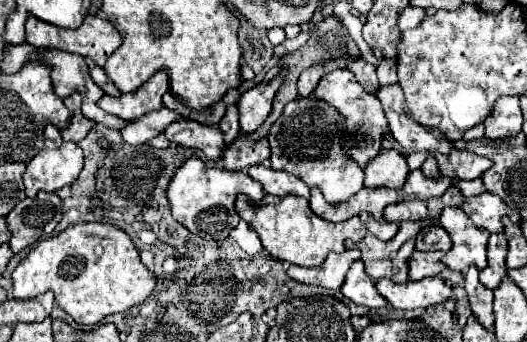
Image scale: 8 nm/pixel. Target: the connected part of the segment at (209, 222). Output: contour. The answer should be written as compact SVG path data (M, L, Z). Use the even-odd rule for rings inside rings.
M197 156L189 158L171 178L169 188L167 188L167 198L169 198L169 206L171 206L171 214L173 218L183 224L189 232L193 232L195 236L203 238L203 240L225 240L229 236L229 232L239 224L239 214L235 214L235 198L237 194L245 194L249 196L251 202L259 202L265 192L263 188L259 188L259 184L255 184L255 180L251 180L251 176L247 176L245 172L227 172L223 168L207 168L203 160L199 160Z

